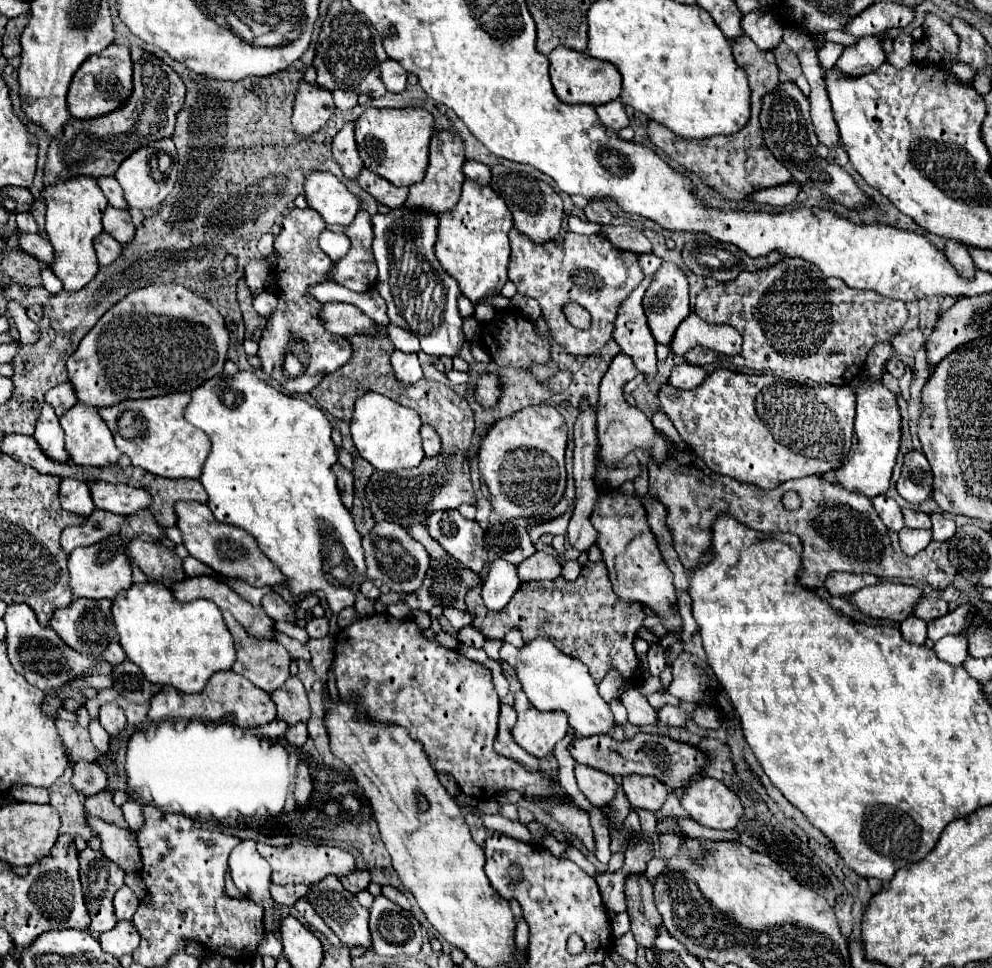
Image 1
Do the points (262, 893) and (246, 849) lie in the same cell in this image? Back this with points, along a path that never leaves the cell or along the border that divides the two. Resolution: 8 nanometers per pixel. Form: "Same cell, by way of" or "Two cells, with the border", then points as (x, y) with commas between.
Same cell, by way of (255, 871)

